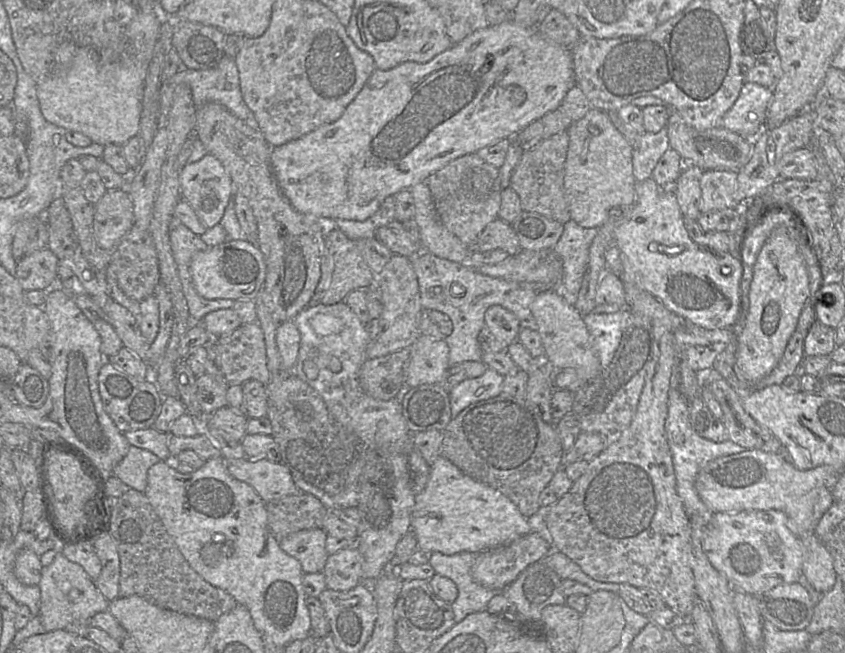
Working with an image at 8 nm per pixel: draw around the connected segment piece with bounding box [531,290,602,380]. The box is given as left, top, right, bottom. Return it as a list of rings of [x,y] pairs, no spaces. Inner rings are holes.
[[[539,292],[531,304],[531,312],[545,349],[545,359],[550,364],[558,370],[573,368],[585,380],[591,380],[601,372],[602,366],[584,317],[559,292]]]

